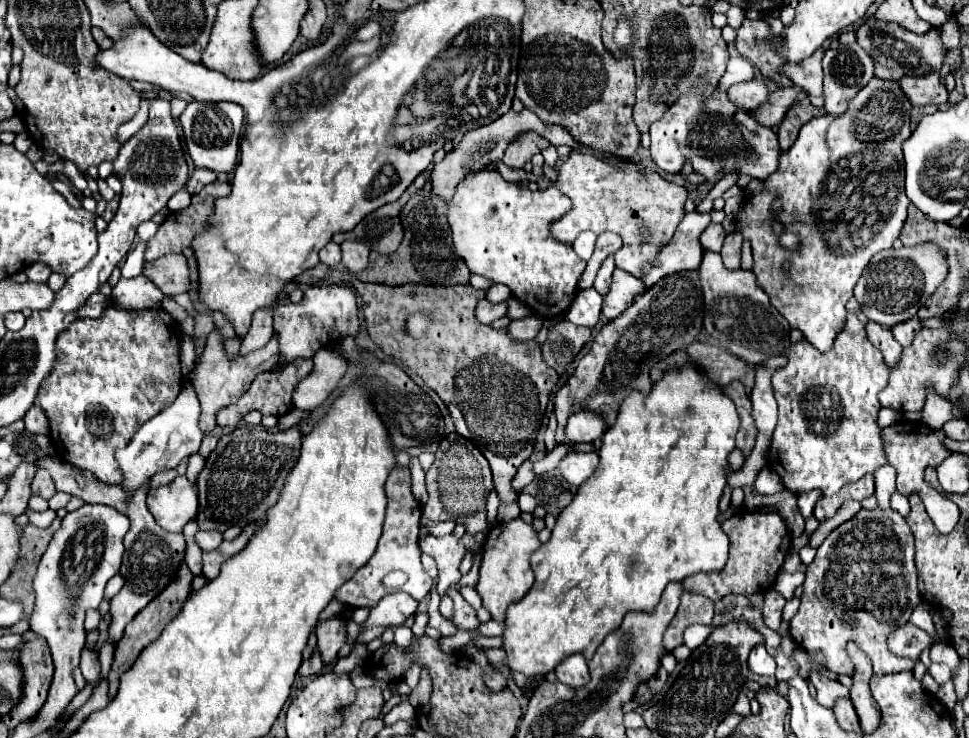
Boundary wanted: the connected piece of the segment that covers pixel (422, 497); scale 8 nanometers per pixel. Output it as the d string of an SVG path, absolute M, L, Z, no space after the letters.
M411 459L409 471L411 471L411 491L413 491L413 497L415 497L421 505L425 505L425 503L427 503L425 471L421 469L421 465L419 465L419 461L417 461L417 459Z

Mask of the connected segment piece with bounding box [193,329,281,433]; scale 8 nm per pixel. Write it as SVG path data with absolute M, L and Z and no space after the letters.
M213 329L207 337L207 345L201 355L201 365L199 365L199 371L195 371L195 379L193 379L193 387L201 401L199 425L203 427L203 431L209 433L215 427L215 413L221 407L235 403L243 395L243 391L247 391L247 387L251 385L255 375L259 375L263 371L271 371L279 363L279 359L281 359L281 353L279 353L277 333L273 333L271 341L265 347L261 347L259 351L251 351L247 355L241 355L241 353L229 355L225 351L225 337L221 335L219 329Z

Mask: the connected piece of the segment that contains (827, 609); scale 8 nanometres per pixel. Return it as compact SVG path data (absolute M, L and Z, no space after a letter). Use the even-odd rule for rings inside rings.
M861 509L853 519L839 525L823 545L817 549L813 563L807 567L807 579L803 583L801 607L789 623L791 637L805 649L809 655L823 655L823 667L837 673L837 675L853 675L855 667L851 657L847 655L847 643L855 643L873 663L873 673L877 677L895 675L901 671L913 671L915 661L897 657L889 651L887 639L893 631L903 627L909 621L913 609L921 603L919 589L917 589L917 569L915 569L915 547L913 535L907 527L905 519L891 509Z

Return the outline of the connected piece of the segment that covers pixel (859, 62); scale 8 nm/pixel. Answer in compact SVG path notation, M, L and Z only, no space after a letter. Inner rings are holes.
M841 45L839 49L829 49L823 55L825 73L825 105L829 115L841 115L847 109L849 99L863 89L873 77L871 57L857 45Z

